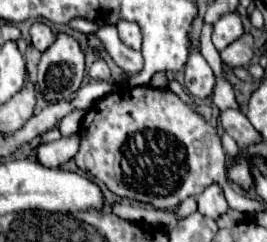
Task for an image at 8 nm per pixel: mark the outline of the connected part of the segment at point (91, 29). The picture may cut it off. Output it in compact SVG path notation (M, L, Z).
M84 17L72 19L68 23L68 27L74 29L74 31L80 31L80 33L96 33L98 31L98 25L94 21L90 21L90 19L84 19Z

